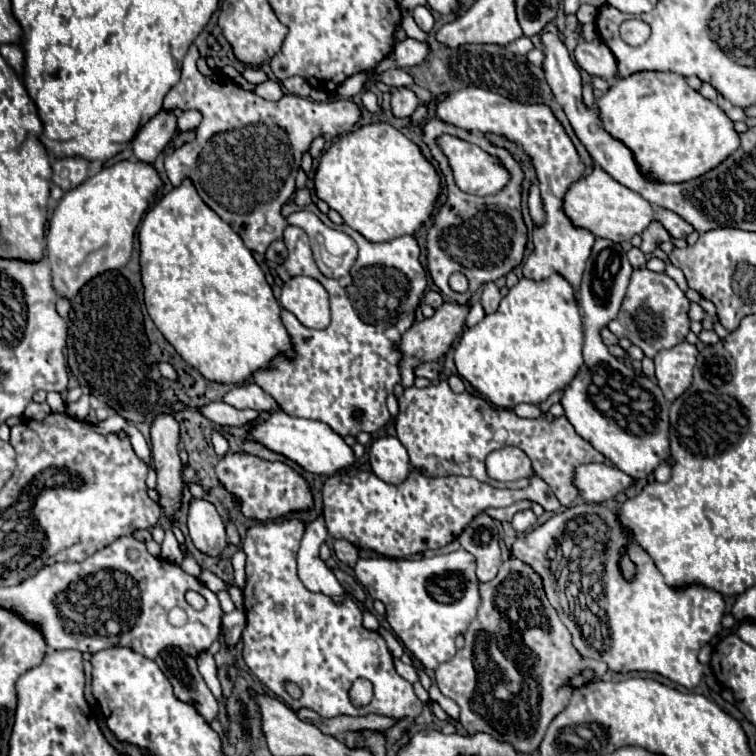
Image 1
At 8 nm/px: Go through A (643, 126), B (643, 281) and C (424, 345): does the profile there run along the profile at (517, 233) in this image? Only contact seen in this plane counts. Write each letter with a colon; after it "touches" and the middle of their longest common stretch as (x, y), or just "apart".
A: apart
B: apart
C: touches (456, 302)

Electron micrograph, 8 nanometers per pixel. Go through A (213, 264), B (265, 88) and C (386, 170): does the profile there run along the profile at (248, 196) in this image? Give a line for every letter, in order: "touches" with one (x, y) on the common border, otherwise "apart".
A: touches (215, 212)
B: touches (267, 99)
C: touches (344, 133)

